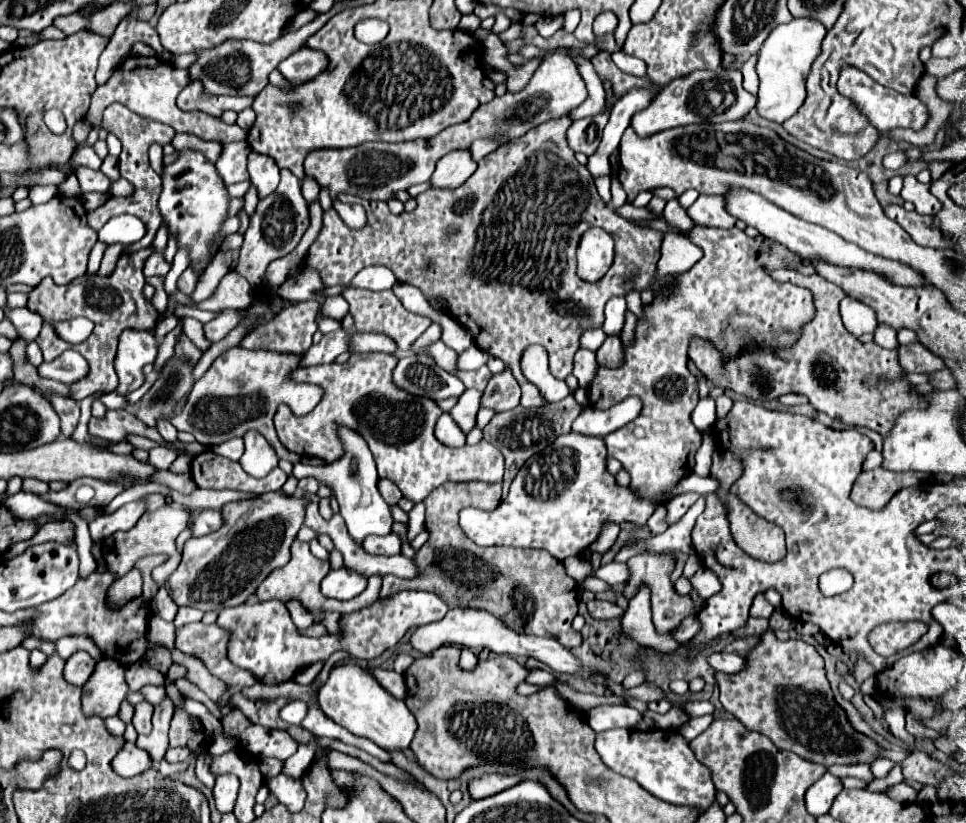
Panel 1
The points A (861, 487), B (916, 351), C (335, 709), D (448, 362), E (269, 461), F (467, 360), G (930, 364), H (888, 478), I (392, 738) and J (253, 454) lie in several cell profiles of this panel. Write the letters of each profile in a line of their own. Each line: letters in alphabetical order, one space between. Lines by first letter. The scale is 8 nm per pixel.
A H
B G
C I
D
E J
F

